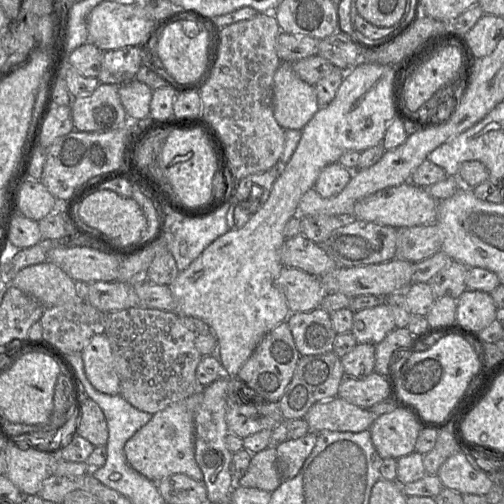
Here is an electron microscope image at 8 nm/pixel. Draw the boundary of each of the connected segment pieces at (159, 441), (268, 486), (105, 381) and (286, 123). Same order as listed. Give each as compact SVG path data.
M203 388L153 414L150 421L126 442L125 458L134 470L155 483L173 474L185 474L197 481L204 480L194 453L194 415L202 402Z
M276 447L252 454L249 467L236 485L248 488L257 488L268 492L276 490L282 482L277 468Z
M96 334L82 350L85 374L91 385L108 395L119 394L119 378L115 371L111 346L105 334Z
M281 62L273 79L273 112L277 123L283 129L302 130L319 108L315 87L295 73L293 62Z

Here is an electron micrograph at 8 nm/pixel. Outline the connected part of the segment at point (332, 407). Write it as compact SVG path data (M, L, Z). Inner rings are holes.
M337 396L314 404L303 419L308 423L310 432L339 431L359 433L369 430L376 418L370 409L358 407Z

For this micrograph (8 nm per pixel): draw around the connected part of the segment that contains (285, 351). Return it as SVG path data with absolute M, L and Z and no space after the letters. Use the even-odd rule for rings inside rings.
M283 322L263 337L243 364L237 378L268 402L278 403L290 384L301 355L287 322Z

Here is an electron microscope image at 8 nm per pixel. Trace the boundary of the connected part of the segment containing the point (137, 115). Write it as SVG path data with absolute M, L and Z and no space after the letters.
M136 79L118 88L121 103L131 120L141 120L149 116L153 90Z

